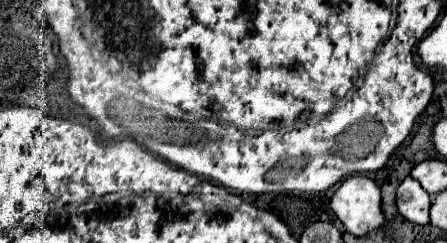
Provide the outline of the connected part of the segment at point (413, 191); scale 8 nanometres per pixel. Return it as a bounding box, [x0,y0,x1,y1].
[396,176,430,224]

